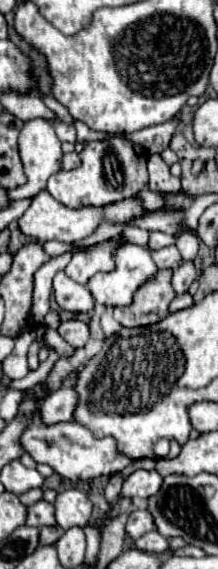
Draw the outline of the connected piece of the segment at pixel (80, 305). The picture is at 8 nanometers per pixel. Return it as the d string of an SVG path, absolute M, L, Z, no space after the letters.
M63 271L53 277L53 295L61 309L71 313L91 313L93 311L93 295L89 289L73 279L69 279Z

